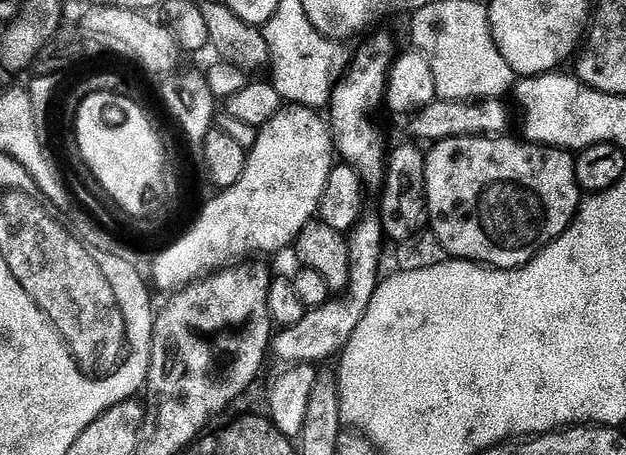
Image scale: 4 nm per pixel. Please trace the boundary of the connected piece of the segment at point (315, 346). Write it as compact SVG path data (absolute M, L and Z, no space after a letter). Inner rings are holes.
M368 282L368 286L348 285L344 293L337 297L338 300L330 298L320 306L307 309L302 321L277 333L272 342L273 351L276 350L286 362L298 364L318 364L324 362L320 360L339 355L364 318L378 286L377 282Z

